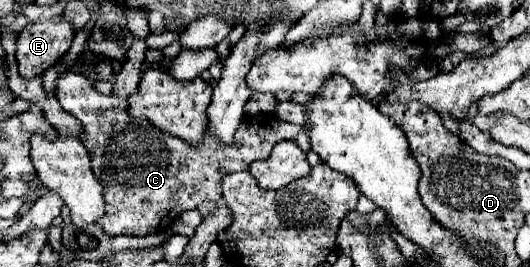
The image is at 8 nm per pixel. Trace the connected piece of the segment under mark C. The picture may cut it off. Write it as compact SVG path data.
M63 72L57 80L57 100L61 108L69 114L73 114L81 122L81 140L91 156L91 168L95 178L103 186L103 196L107 204L107 212L97 224L101 230L109 236L147 236L157 234L165 230L169 224L173 224L185 210L191 210L191 200L173 200L173 196L181 190L191 190L191 186L197 184L201 176L227 176L231 172L249 170L251 162L269 158L269 152L279 140L293 140L301 126L277 120L275 114L263 114L263 116L245 116L241 122L241 128L235 132L233 144L221 144L217 136L213 136L213 130L207 128L203 140L199 144L189 144L173 134L167 134L153 126L145 118L131 118L127 102L119 97L101 94L95 90L93 82L89 82L85 76L77 72Z

